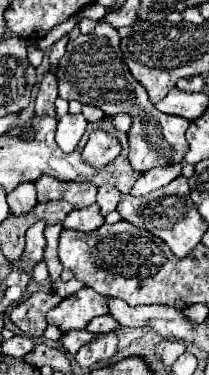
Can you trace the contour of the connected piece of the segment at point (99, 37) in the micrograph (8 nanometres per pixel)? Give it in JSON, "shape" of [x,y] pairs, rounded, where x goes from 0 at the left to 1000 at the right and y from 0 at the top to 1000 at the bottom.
{"shape":[[[464,61],[455,83],[426,93],[378,93],[368,104],[340,104],[263,189],[282,259],[321,269],[359,264],[397,280],[455,280],[502,307],[608,301],[636,323],[627,344],[608,349],[608,365],[617,365],[617,429],[646,456],[694,461],[751,440],[866,435],[895,408],[885,349],[904,339],[904,323],[847,307],[770,301],[722,275],[694,232],[636,211],[617,179],[589,168],[569,109],[579,99],[560,77],[502,61]]]}

